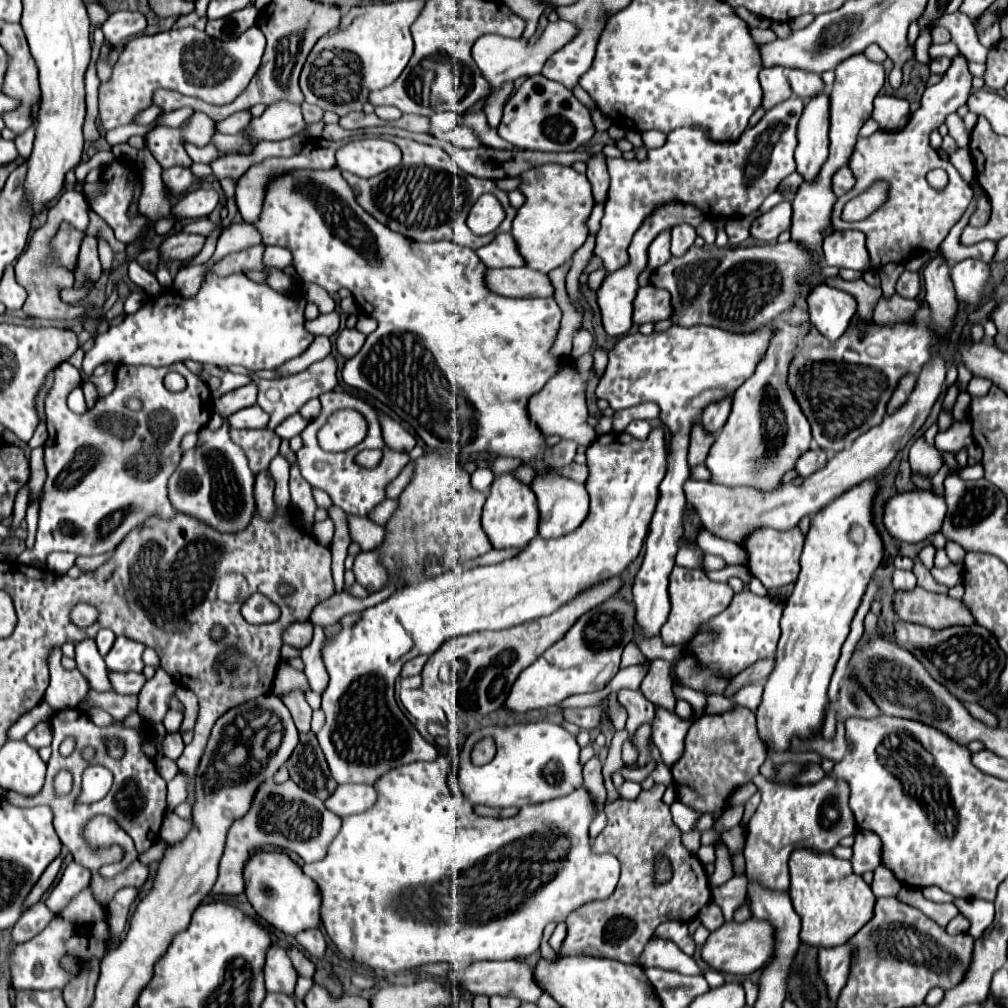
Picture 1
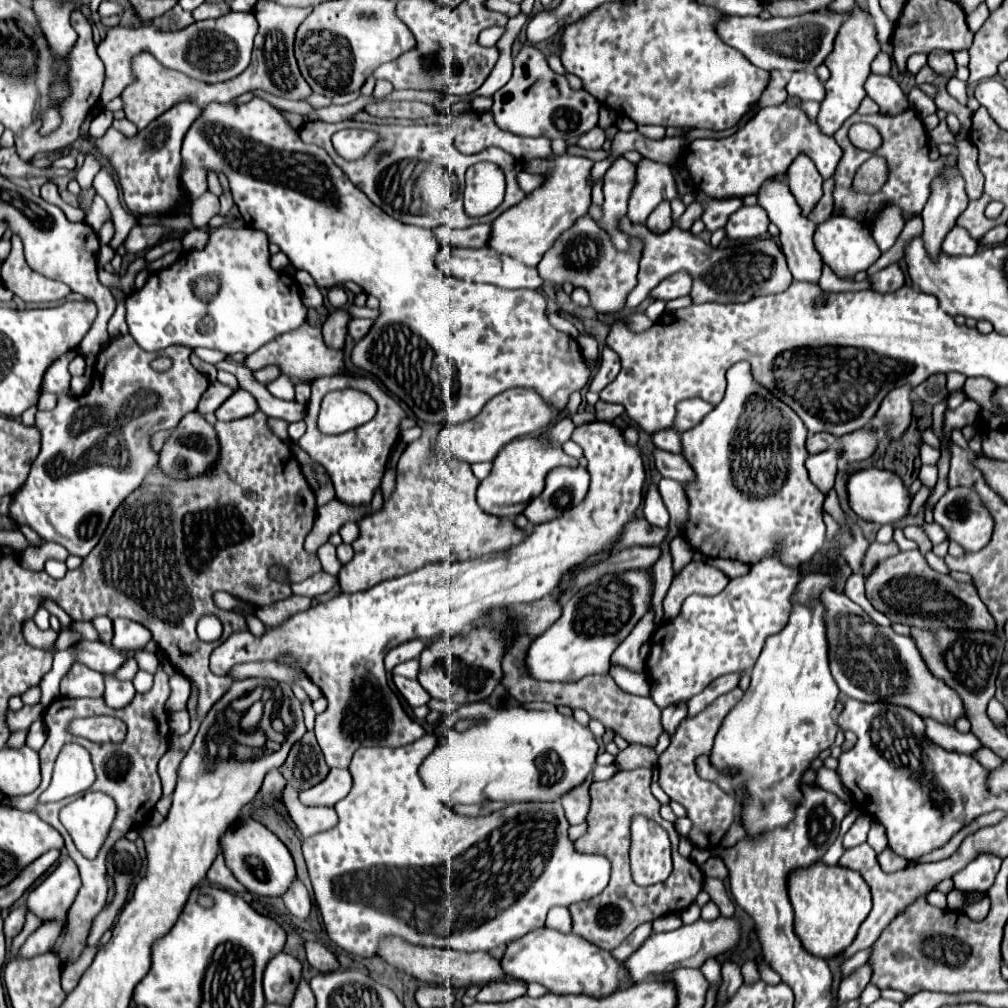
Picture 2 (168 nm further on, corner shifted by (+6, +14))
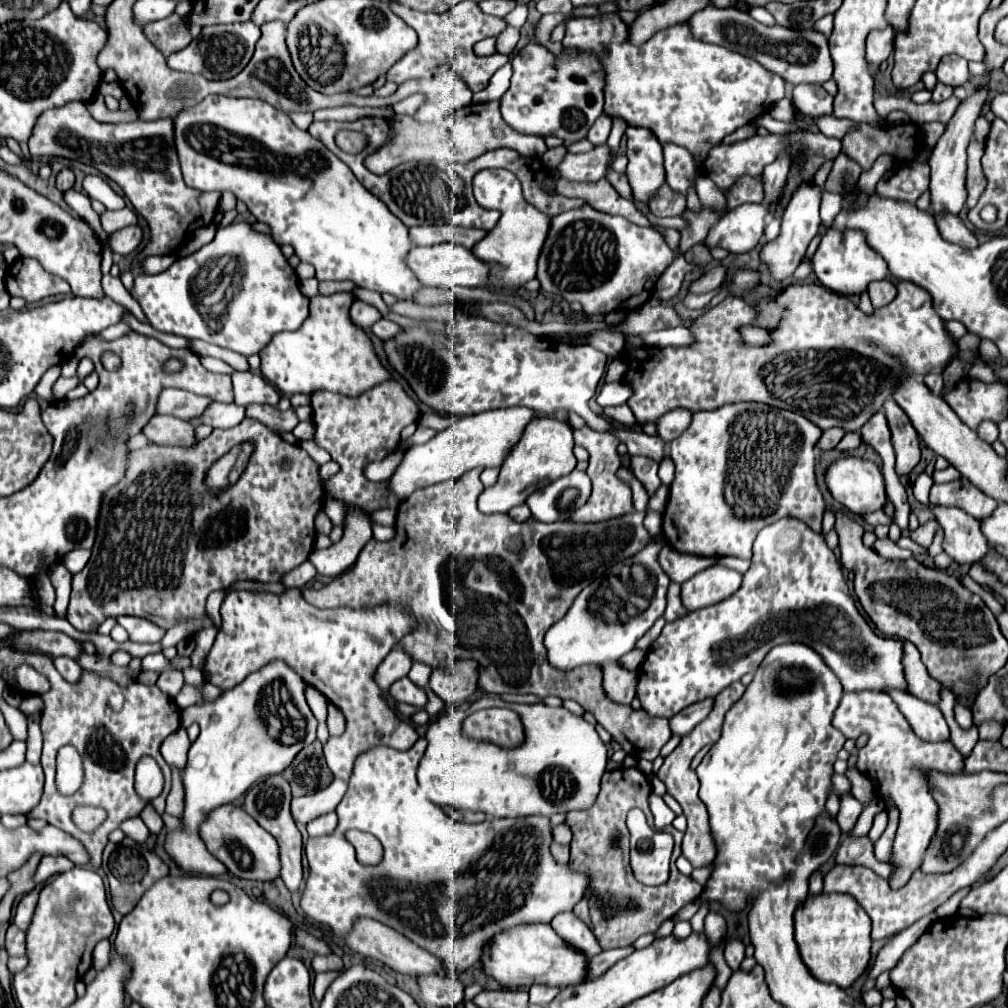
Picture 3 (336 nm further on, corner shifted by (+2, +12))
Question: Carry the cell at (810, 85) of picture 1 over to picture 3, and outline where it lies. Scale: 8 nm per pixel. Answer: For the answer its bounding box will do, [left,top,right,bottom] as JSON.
[793,84,833,116]

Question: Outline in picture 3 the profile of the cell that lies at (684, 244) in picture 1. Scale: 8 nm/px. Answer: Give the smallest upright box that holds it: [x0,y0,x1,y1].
[663,144,699,196]

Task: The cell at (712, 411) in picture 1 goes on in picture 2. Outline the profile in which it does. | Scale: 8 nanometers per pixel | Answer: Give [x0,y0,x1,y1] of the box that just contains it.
[673,400,713,434]

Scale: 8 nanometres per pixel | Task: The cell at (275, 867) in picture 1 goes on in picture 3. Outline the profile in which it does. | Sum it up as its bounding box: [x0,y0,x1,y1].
[201,806,281,882]

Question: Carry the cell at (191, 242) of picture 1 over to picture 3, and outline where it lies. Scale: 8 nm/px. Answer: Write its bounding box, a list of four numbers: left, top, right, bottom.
[109,226,143,256]

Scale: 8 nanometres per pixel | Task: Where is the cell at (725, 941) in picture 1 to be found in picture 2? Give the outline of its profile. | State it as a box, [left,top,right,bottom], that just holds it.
[623,916,739,984]

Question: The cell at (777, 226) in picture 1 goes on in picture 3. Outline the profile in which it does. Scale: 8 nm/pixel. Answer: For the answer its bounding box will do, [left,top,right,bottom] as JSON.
[707,204,769,254]

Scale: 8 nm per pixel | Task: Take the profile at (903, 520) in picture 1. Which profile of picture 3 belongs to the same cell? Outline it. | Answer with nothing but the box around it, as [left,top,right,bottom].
[827,458,887,516]

